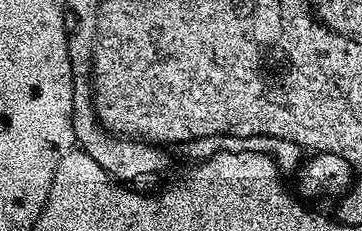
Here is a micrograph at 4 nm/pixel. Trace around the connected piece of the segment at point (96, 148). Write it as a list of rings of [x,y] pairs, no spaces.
[[[84,59],[84,61],[86,61],[86,67],[80,67],[80,69],[78,65],[72,67],[74,71],[72,76],[72,126],[76,136],[76,145],[83,153],[90,155],[90,159],[94,159],[98,167],[105,169],[121,183],[136,183],[132,181],[138,180],[139,177],[152,177],[155,173],[162,172],[169,161],[163,148],[146,141],[116,137],[107,129],[102,128],[99,119],[96,118],[96,107],[92,103],[89,59]]]

